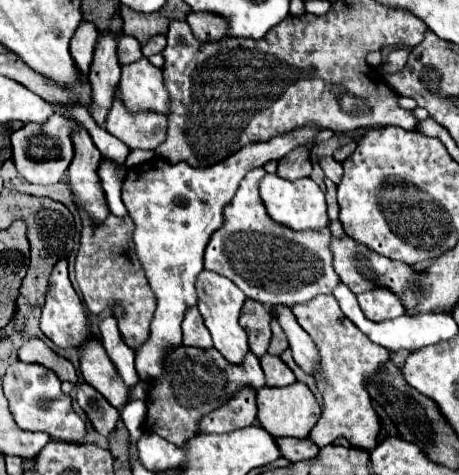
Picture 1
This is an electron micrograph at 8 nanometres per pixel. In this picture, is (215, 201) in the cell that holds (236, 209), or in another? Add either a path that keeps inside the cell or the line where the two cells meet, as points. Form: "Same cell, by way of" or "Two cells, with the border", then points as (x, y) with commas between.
Two cells, with the border (204, 255), (209, 238), (213, 235), (213, 232), (218, 231), (224, 225), (224, 209), (237, 193), (243, 178), (251, 170), (263, 167)

